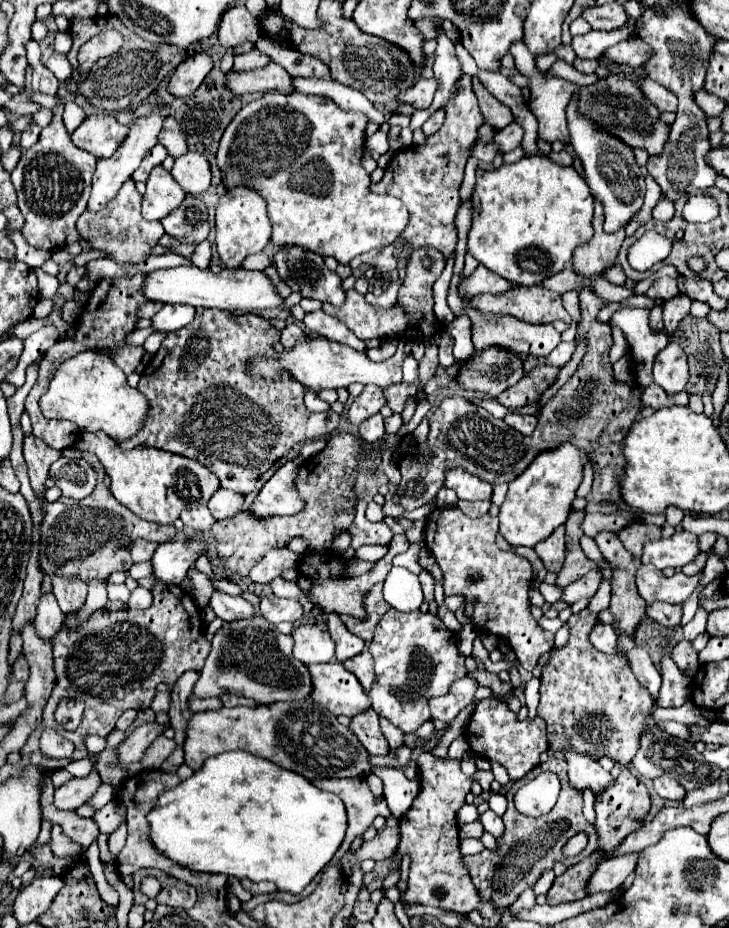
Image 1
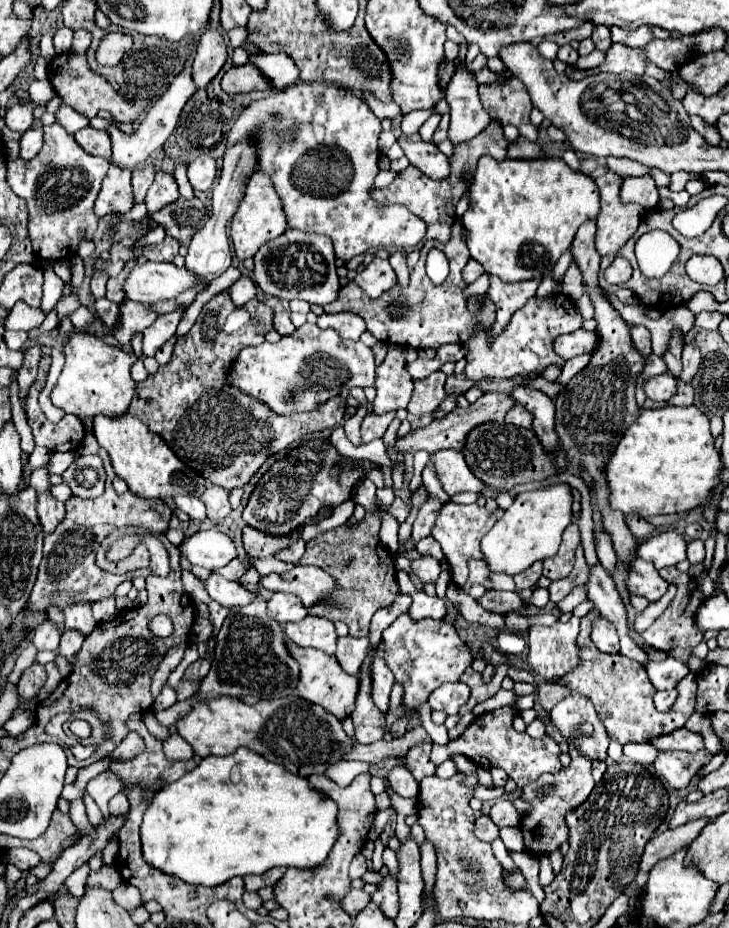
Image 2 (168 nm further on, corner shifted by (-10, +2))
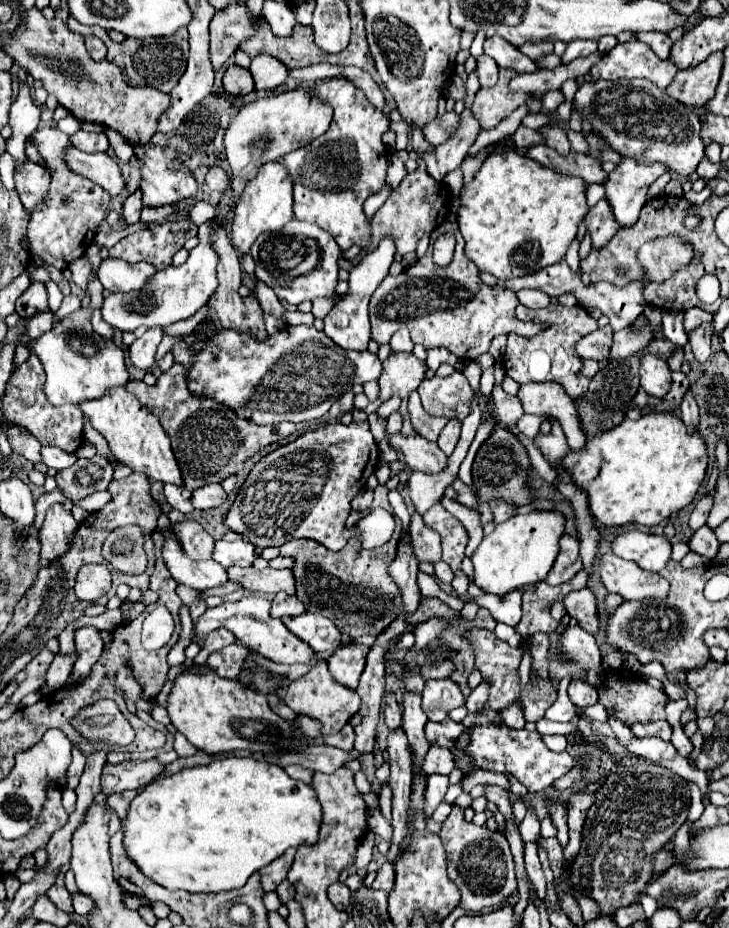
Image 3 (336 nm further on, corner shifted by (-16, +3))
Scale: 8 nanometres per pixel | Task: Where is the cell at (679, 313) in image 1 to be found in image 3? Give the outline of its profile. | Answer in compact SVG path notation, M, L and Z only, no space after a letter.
M688 389L688 391L684 393L684 397L682 397L680 417L682 417L682 421L686 423L686 427L688 427L690 433L698 427L698 405L696 405L696 399L694 399L692 389Z

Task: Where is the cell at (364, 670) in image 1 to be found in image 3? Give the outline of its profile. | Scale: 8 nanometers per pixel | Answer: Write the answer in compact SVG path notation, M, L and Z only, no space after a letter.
M394 691L386 693L386 705L384 705L384 721L390 729L396 729L402 725L402 713L400 713L400 703L394 695Z

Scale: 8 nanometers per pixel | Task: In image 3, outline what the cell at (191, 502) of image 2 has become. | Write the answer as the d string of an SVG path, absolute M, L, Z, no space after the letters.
M164 485L164 495L168 499L168 505L172 509L178 509L182 513L192 513L192 493L188 489L176 487L176 485Z

